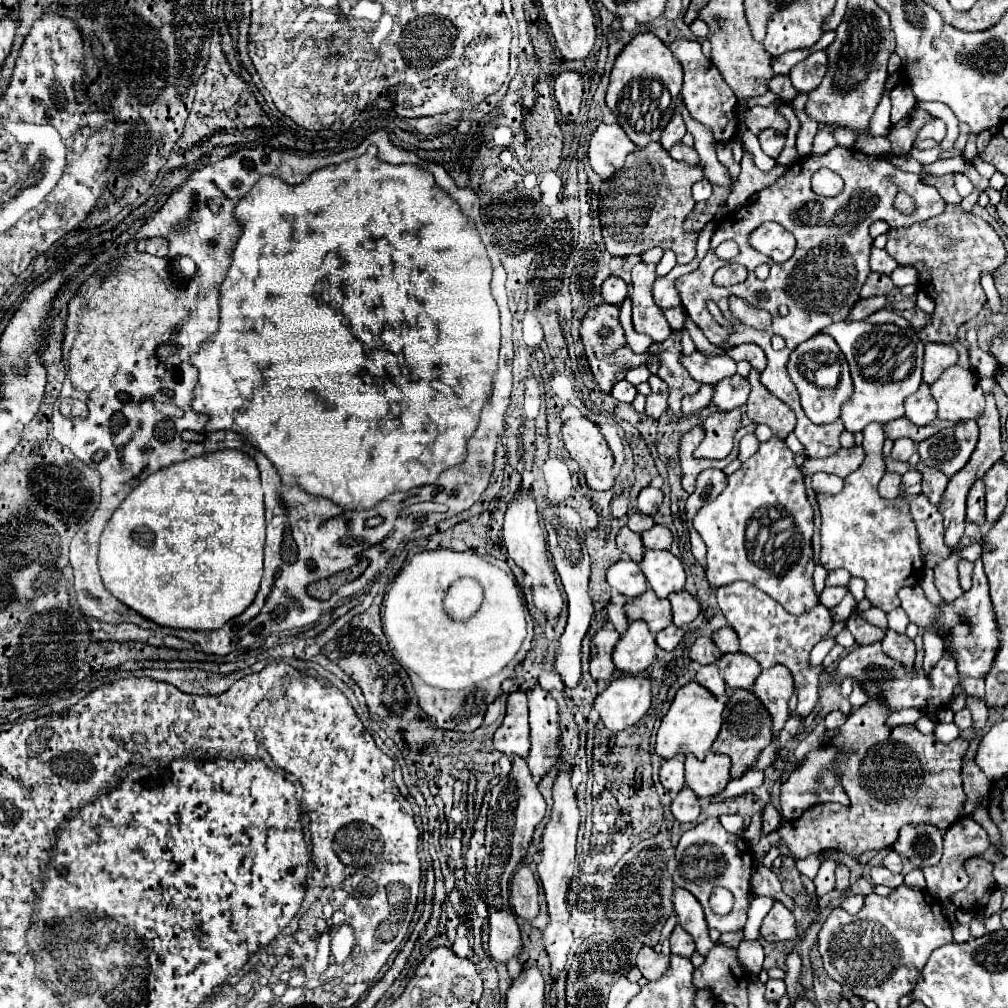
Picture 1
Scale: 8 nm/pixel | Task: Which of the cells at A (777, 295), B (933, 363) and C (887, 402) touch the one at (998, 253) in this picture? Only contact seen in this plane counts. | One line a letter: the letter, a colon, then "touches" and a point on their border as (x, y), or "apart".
A: touches (919, 221)
B: touches (938, 342)
C: touches (917, 335)

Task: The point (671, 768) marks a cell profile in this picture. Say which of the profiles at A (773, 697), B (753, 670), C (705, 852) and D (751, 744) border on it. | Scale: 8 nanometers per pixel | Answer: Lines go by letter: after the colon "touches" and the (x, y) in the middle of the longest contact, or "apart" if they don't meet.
A: apart
B: apart
C: apart
D: apart

